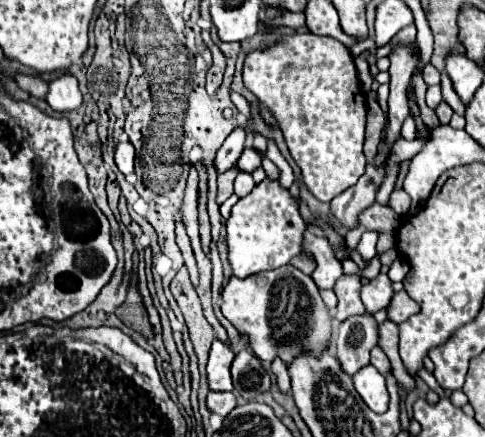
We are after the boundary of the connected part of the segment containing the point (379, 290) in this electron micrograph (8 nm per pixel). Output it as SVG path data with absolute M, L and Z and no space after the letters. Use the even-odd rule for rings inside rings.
M381 274L381 276L377 276L375 280L371 280L369 284L363 286L361 300L363 300L367 312L377 312L391 302L393 294L395 292L391 288L391 280L385 274Z

